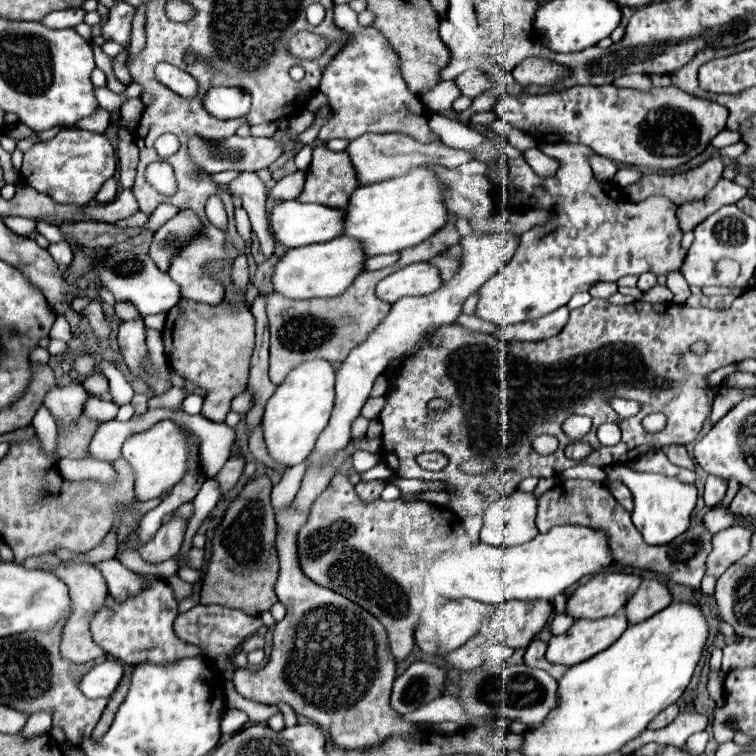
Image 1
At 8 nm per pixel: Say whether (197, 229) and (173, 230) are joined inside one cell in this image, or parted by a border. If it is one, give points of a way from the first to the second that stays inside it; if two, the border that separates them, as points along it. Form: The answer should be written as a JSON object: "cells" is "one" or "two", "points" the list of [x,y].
{"cells":"one","points":[[185,228]]}

